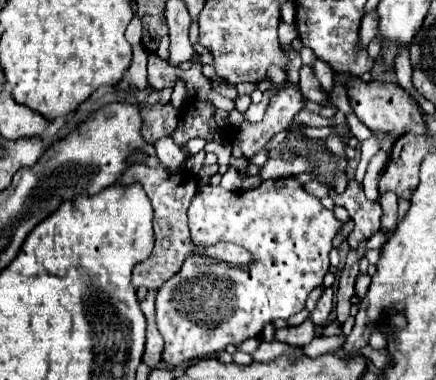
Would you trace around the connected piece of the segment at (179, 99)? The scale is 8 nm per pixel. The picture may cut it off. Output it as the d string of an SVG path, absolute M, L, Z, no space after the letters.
M178 80L174 86L174 94L172 94L172 106L182 108L182 104L188 100L188 90L184 86L184 80Z

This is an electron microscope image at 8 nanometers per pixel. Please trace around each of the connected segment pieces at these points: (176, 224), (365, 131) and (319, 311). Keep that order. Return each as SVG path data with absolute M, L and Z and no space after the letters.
M132 164L120 178L120 184L128 186L136 182L142 184L148 198L154 204L154 252L150 254L150 258L134 266L132 286L146 288L146 290L158 290L168 278L172 278L172 274L180 272L180 266L184 264L184 258L188 258L188 254L194 254L194 252L204 254L204 246L192 246L188 220L186 220L186 210L198 190L198 178L188 168L168 170L164 166L148 168L144 164Z
M353 112L346 115L346 121L350 126L351 133L360 142L368 139L372 135L372 131L360 122Z
M324 288L318 304L316 304L316 310L312 314L312 322L316 326L324 326L332 314L332 308L334 308L334 290L332 288Z

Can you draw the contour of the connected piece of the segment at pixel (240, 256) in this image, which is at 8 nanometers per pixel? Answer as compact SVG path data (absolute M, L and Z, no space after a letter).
M218 244L218 246L206 246L206 254L208 258L216 258L234 266L242 266L252 262L252 254L248 254L248 250L236 246L236 244Z

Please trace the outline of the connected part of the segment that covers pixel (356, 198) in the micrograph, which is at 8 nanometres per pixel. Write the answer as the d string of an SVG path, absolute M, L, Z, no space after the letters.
M350 180L342 194L338 194L332 184L328 184L328 196L336 206L346 208L350 218L354 220L354 230L348 236L350 248L356 248L364 238L370 238L380 230L382 208L378 202L370 202L364 196L364 188L356 180Z

